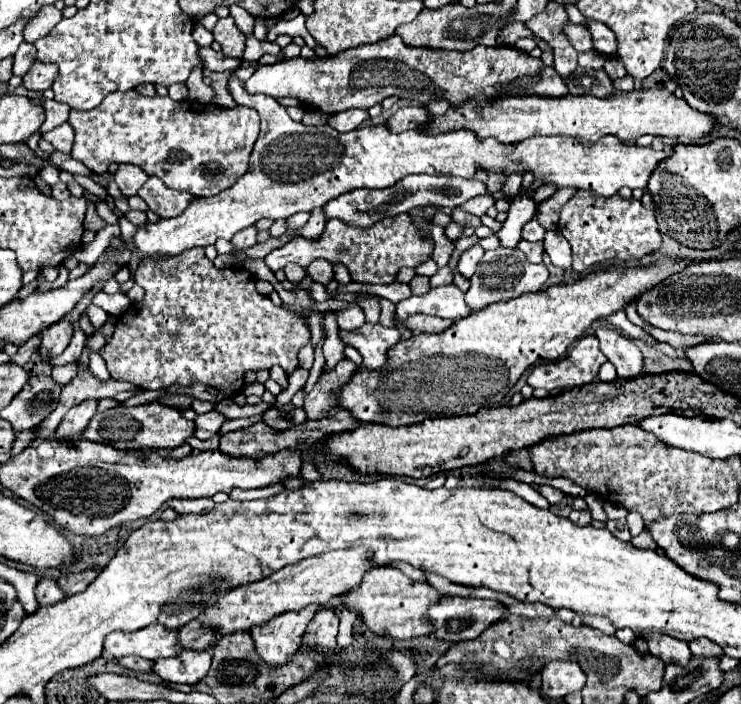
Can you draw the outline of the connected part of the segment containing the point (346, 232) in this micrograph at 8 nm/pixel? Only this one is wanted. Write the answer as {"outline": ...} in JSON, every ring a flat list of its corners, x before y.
{"outline":[[396,216,396,220,386,220,384,224,376,224,376,228,366,228,360,232,360,228,348,228,342,220,328,220,326,230,320,240,306,240,306,238,296,238,286,242,284,246,272,250,264,262,266,266,276,272,284,268,286,264,294,262,306,268,312,260,316,258,326,258,332,264,342,262,348,270,354,282,370,282,370,284,392,284,396,280,396,274,400,268,416,268,424,260,432,256,434,242,432,240,422,240,416,228,408,224,408,216]]}

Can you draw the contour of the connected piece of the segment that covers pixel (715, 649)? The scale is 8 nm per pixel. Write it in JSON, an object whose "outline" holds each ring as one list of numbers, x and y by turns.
{"outline":[[700,638,700,640,692,640,690,642,690,650,694,656,720,656,722,654,722,648]]}

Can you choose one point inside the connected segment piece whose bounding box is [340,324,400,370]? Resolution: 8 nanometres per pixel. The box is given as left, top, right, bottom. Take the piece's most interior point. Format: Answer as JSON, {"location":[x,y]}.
{"location":[373,341]}

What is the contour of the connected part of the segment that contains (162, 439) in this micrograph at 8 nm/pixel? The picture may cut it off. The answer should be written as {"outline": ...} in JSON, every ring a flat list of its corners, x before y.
{"outline":[[152,402,152,404,140,404,134,408,110,408,102,414,96,414,92,422,88,424,84,438,92,442,112,444,114,448,130,448,130,450,142,450,142,448,176,448,184,444,190,436,194,436,196,424,192,420,186,420,184,414,172,406]]}

